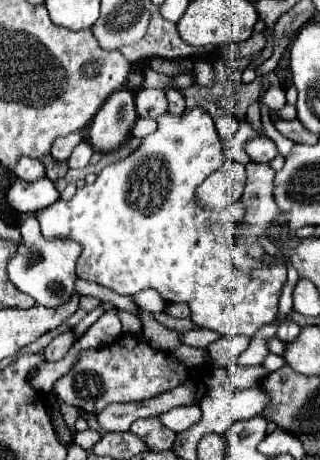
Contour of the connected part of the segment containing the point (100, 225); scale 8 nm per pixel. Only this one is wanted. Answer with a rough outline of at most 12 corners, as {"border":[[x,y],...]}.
{"border":[[196,106],[108,164],[42,236],[84,280],[154,288],[192,322],[254,336],[286,268],[226,258],[196,186],[224,162]]}

